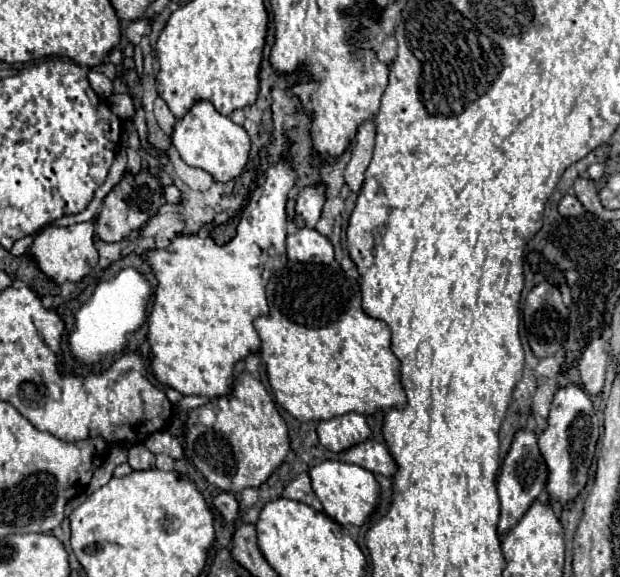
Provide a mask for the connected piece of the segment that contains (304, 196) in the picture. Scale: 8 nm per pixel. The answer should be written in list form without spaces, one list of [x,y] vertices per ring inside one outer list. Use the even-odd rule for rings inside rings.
[[[322,186],[304,188],[296,196],[296,208],[294,208],[296,216],[292,218],[292,224],[296,228],[314,228],[318,218],[320,218],[324,202],[326,202],[326,196],[324,196],[324,188]]]

